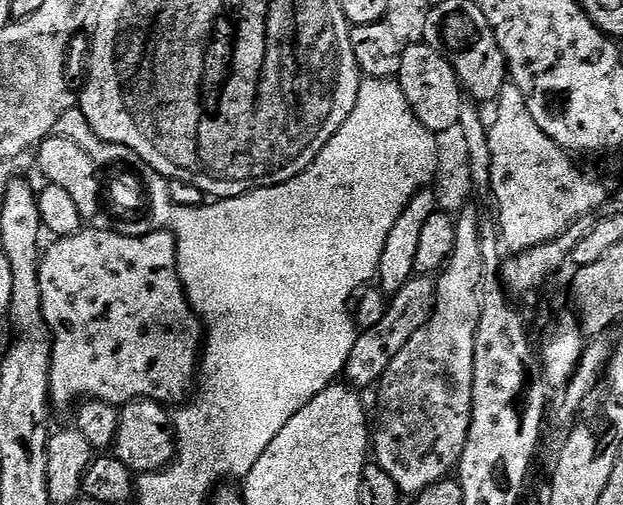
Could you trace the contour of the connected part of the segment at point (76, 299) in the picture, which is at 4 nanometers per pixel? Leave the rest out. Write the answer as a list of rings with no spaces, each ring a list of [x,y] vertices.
[[[82,229],[78,233],[73,235],[67,235],[61,239],[52,241],[49,247],[43,248],[40,256],[40,268],[38,269],[38,285],[40,286],[40,292],[42,293],[42,313],[44,314],[44,320],[46,325],[52,331],[52,364],[50,365],[49,381],[48,381],[48,393],[53,404],[56,403],[60,407],[64,407],[67,403],[75,404],[77,401],[83,401],[85,399],[100,399],[104,403],[110,403],[113,405],[123,405],[126,403],[132,403],[135,399],[152,399],[155,403],[162,403],[165,405],[180,405],[189,398],[190,392],[193,390],[194,384],[198,378],[198,364],[202,358],[202,324],[196,312],[192,310],[191,305],[188,303],[188,298],[184,292],[184,286],[180,283],[180,275],[176,271],[176,236],[172,234],[171,230],[164,229],[164,231],[152,231],[149,235],[143,235],[143,233],[137,233],[135,235],[119,235],[114,233],[111,229],[104,229],[104,231],[88,231],[88,229]]]

